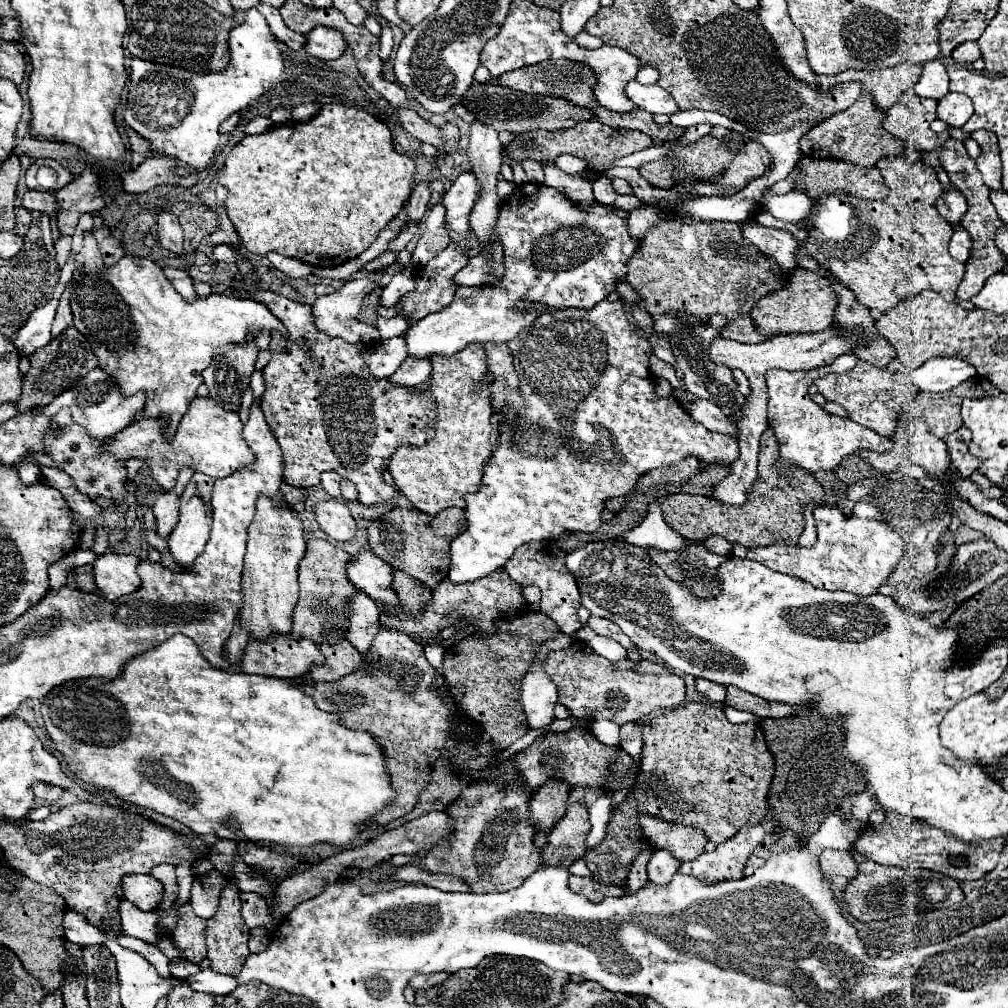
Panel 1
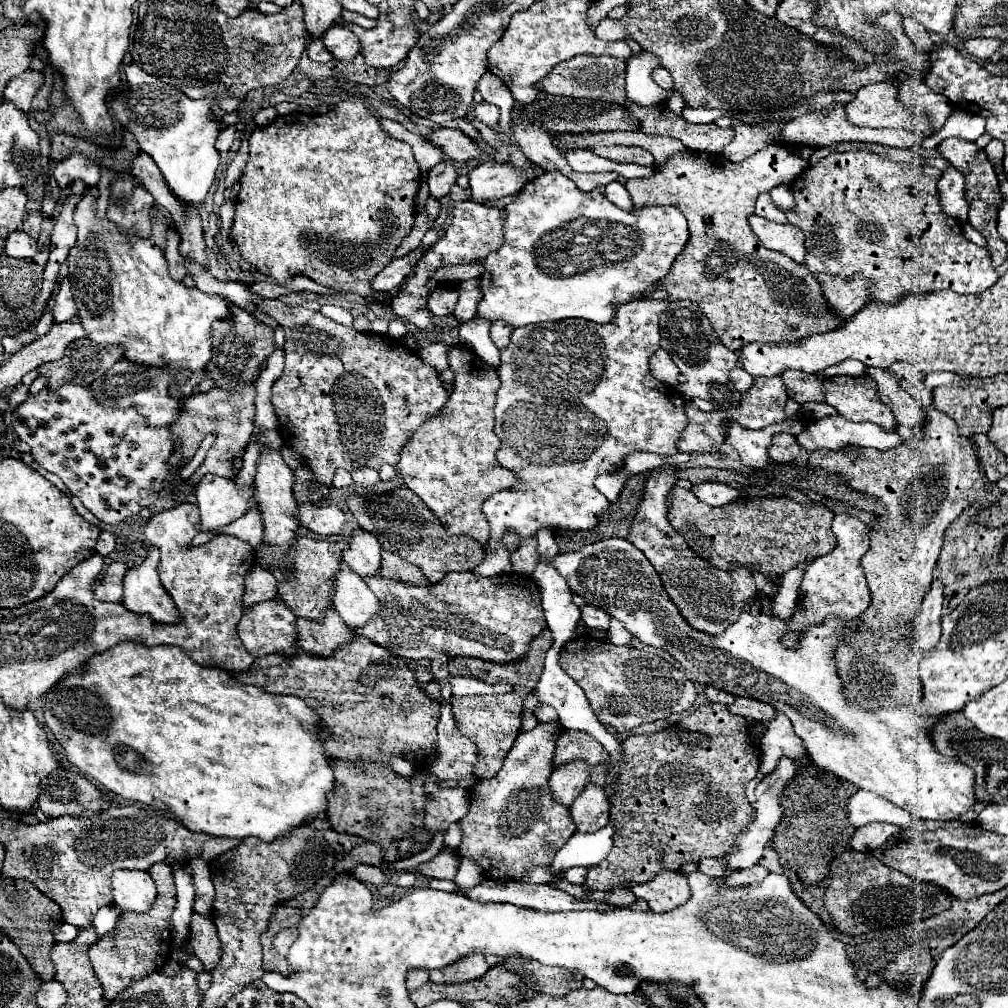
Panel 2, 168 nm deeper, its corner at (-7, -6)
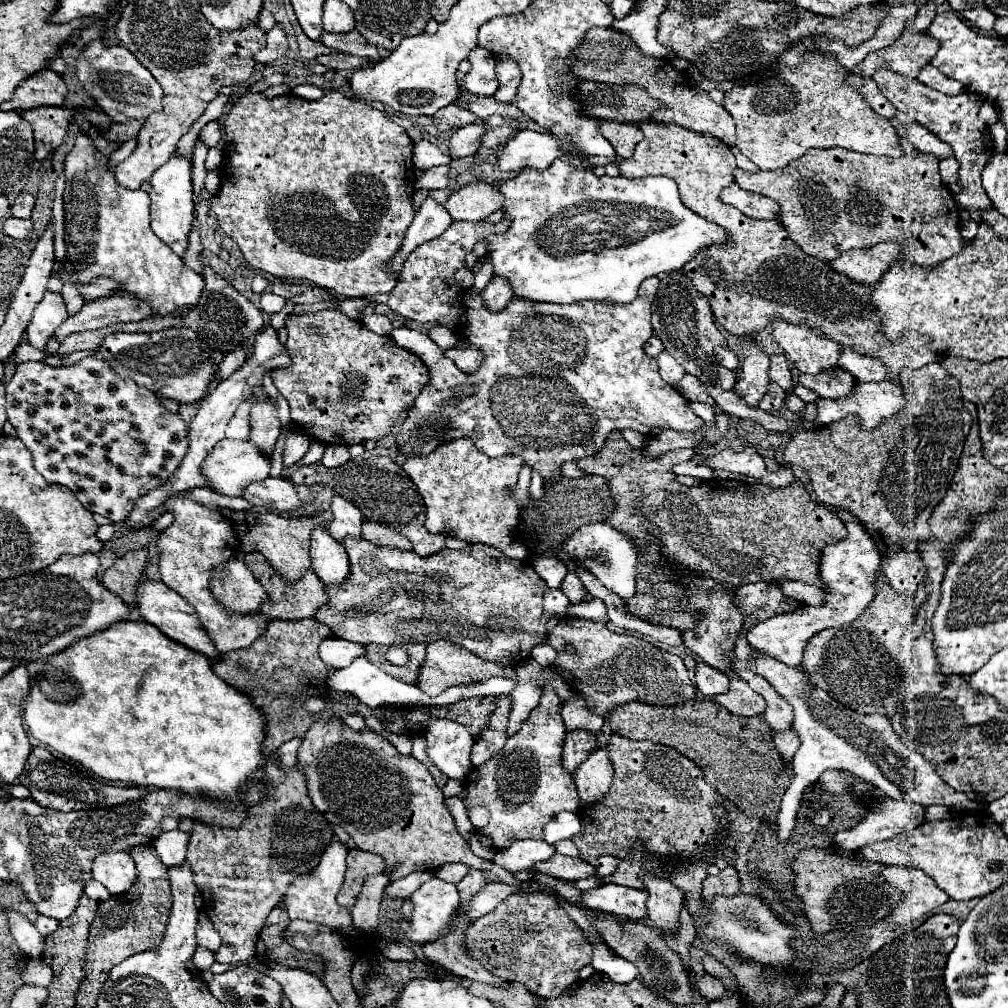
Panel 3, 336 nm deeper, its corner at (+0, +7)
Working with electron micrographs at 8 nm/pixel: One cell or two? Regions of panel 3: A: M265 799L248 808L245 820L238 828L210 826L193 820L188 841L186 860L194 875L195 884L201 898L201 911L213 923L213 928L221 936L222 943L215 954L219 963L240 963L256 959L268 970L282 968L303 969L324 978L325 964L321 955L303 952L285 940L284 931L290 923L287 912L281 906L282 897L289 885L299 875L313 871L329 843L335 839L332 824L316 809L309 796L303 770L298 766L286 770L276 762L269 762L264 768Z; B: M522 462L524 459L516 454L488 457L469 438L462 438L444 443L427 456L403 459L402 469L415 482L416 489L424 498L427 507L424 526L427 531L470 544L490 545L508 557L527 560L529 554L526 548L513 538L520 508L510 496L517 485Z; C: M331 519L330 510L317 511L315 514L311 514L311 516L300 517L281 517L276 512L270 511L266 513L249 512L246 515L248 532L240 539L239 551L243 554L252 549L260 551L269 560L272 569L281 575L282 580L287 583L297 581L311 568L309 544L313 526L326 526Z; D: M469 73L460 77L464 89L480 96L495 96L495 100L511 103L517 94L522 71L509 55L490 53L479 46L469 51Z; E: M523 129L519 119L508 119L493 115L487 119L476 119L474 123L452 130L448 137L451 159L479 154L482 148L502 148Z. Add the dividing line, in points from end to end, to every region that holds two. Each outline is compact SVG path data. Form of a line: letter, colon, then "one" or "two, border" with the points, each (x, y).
A: two, border (280, 905), (276, 905), (268, 913), (260, 928), (255, 942), (254, 958)
B: one
C: one
D: two, border (495, 56), (494, 70), (498, 86), (494, 95)
E: two, border (484, 119), (484, 132), (480, 140), (482, 147)

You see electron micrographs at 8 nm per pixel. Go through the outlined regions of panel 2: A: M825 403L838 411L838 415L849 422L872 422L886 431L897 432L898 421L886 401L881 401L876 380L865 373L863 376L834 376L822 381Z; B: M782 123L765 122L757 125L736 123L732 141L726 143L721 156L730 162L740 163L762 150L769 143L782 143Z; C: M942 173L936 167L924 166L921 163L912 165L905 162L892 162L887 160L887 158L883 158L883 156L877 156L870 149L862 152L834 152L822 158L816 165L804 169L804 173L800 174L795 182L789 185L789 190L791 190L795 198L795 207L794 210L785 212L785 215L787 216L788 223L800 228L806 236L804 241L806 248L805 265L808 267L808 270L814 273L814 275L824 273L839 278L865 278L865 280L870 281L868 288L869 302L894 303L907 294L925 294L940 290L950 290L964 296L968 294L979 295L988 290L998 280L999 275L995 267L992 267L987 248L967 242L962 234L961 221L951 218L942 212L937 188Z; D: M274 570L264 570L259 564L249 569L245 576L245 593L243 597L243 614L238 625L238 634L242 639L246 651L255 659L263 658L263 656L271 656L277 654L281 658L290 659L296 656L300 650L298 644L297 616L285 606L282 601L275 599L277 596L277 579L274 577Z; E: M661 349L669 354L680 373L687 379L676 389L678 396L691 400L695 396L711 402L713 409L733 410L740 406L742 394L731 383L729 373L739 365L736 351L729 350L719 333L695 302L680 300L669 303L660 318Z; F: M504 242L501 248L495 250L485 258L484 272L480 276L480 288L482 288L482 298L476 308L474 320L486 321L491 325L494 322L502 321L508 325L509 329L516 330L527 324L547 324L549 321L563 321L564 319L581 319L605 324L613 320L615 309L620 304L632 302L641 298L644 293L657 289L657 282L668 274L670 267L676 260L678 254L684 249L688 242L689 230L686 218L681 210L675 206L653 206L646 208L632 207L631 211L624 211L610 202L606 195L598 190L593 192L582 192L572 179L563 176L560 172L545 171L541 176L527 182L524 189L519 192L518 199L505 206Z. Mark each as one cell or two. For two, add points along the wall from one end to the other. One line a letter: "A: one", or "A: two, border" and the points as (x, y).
A: one
B: one
C: one
D: two, border (274, 599), (259, 601), (243, 609)
E: one
F: one

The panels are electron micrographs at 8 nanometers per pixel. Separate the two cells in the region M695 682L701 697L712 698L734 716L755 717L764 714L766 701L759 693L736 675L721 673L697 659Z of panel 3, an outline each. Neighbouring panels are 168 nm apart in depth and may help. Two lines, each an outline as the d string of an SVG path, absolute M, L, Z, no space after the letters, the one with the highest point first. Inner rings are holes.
M698 659L696 665L694 685L697 686L699 696L712 698L729 691L731 675L721 673Z
M731 675L729 691L714 695L712 700L715 700L726 712L740 717L751 718L762 715L766 708L763 697L736 675Z

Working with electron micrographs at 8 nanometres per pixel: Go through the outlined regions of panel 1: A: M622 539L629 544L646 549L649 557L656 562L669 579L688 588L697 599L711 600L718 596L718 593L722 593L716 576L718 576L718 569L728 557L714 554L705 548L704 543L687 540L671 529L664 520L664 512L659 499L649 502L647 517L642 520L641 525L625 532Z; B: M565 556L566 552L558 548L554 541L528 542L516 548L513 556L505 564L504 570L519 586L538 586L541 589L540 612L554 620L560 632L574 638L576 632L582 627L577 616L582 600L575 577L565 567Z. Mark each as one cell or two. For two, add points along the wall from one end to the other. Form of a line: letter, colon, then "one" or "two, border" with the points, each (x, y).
A: two, border (689, 541), (679, 549), (671, 549), (669, 551), (663, 551), (652, 546), (646, 549)
B: one

